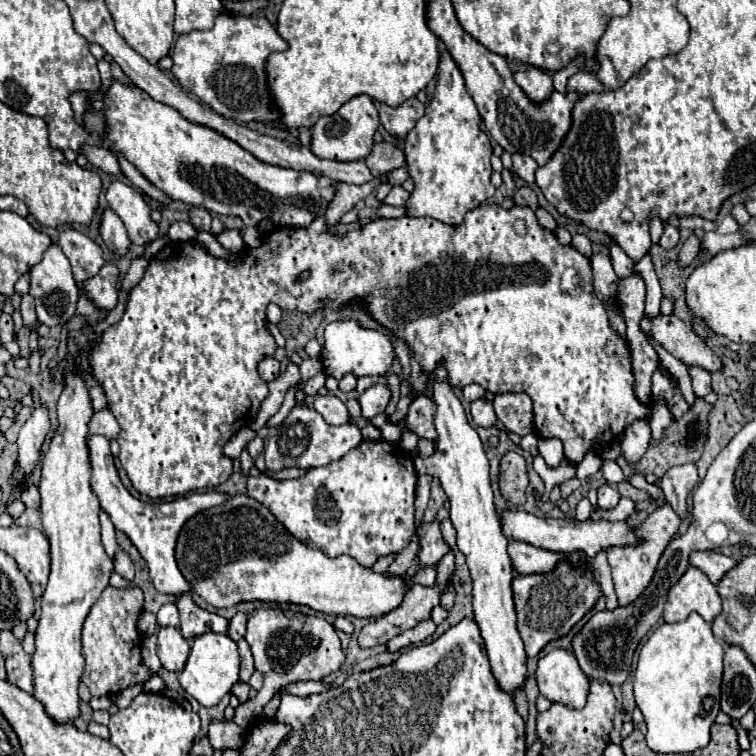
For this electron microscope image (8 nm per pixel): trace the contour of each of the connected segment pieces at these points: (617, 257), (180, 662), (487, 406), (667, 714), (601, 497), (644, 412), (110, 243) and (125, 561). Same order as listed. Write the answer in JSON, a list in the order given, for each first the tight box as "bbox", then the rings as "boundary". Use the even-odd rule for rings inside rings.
[{"bbox":[610,240,634,276],"boundary":[[[610,240],[610,258],[612,258],[612,266],[614,266],[614,272],[618,274],[618,276],[630,276],[632,274],[632,268],[634,268],[634,260],[632,258],[628,258],[626,254],[624,254],[624,250],[614,242],[614,240]]]},{"bbox":[158,626,190,672],"boundary":[[[166,626],[158,630],[158,658],[166,670],[180,672],[190,654],[190,642],[180,636],[180,630]]]},{"bbox":[470,398,496,428],"boundary":[[[486,398],[474,400],[474,402],[470,404],[470,410],[472,410],[472,420],[474,420],[478,426],[490,428],[490,426],[496,422],[496,414],[494,414],[492,402],[488,402]]]},{"bbox":[634,612,722,752],"boundary":[[[696,612],[684,622],[662,624],[650,634],[634,672],[634,698],[648,726],[646,742],[654,752],[694,752],[710,742],[710,726],[720,712],[722,656],[712,626]]]},{"bbox":[598,484,620,510],"boundary":[[[606,484],[598,488],[598,504],[602,510],[612,510],[618,506],[618,502],[620,502],[620,494],[612,486]]]},{"bbox":[90,204,652,498],"boundary":[[[484,204],[474,210],[470,210],[464,216],[464,222],[460,226],[448,226],[440,224],[432,218],[410,218],[402,216],[396,220],[372,220],[360,230],[348,232],[342,238],[332,236],[326,232],[324,218],[316,218],[308,228],[274,228],[272,232],[266,232],[262,236],[262,246],[256,250],[244,248],[242,258],[236,266],[230,266],[226,260],[212,258],[204,248],[196,246],[196,240],[190,242],[172,242],[172,244],[184,244],[184,246],[164,246],[148,264],[144,278],[138,286],[132,288],[126,312],[120,322],[110,326],[102,334],[102,342],[94,348],[90,364],[92,374],[96,382],[104,388],[108,398],[108,410],[116,416],[122,432],[118,436],[120,444],[120,464],[126,470],[132,486],[148,498],[168,498],[168,496],[180,496],[186,492],[202,490],[202,488],[214,488],[228,480],[232,474],[232,460],[222,456],[222,446],[232,438],[234,432],[238,432],[244,426],[250,426],[256,418],[256,412],[262,404],[262,400],[268,396],[266,382],[258,376],[258,360],[264,356],[272,356],[276,350],[274,338],[266,332],[266,306],[270,302],[278,304],[282,310],[300,310],[300,312],[312,312],[318,306],[332,304],[338,308],[340,304],[346,304],[352,298],[366,298],[368,312],[390,332],[400,336],[410,350],[414,350],[414,358],[420,362],[424,372],[432,372],[438,364],[438,360],[446,360],[448,380],[454,388],[464,388],[466,384],[478,382],[484,390],[490,390],[494,394],[506,394],[506,392],[526,392],[532,398],[534,404],[534,434],[538,438],[558,438],[564,444],[564,460],[570,466],[578,466],[588,452],[600,454],[604,448],[610,446],[616,438],[624,434],[624,430],[636,422],[636,420],[650,420],[652,414],[652,402],[640,402],[636,400],[634,384],[632,384],[632,354],[628,348],[626,338],[622,338],[610,324],[608,310],[602,300],[598,300],[594,286],[592,286],[592,268],[590,260],[580,254],[574,246],[564,246],[558,242],[556,234],[542,228],[534,210],[526,206],[514,206],[510,210],[500,208],[498,204]],[[516,220],[524,220],[526,234],[516,234],[514,224]],[[310,270],[310,278],[302,280],[302,272]],[[570,272],[574,276],[572,286],[568,290],[562,288],[564,274]]]},{"bbox":[100,208,130,254],"boundary":[[[106,208],[104,214],[102,214],[100,236],[112,252],[116,252],[116,254],[126,254],[128,252],[130,240],[126,236],[124,222],[116,216],[116,212],[112,212],[112,208]]]},{"bbox":[114,548,134,580],"boundary":[[[118,548],[116,556],[114,556],[114,570],[116,570],[120,576],[128,578],[128,580],[134,578],[134,564],[132,564],[128,552],[122,550],[122,548]]]}]

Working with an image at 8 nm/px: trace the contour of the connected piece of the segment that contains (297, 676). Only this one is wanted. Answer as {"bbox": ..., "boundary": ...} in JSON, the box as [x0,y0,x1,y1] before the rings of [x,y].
{"bbox":[234,608,346,728],"boundary":[[[270,608],[270,610],[256,610],[248,616],[248,630],[246,642],[250,644],[254,656],[254,668],[264,676],[264,684],[256,698],[250,698],[246,704],[236,708],[234,722],[240,728],[246,728],[252,718],[262,716],[264,704],[270,702],[274,690],[286,688],[296,682],[308,680],[322,680],[324,676],[340,670],[346,660],[346,654],[340,646],[340,638],[330,622],[318,616],[292,616],[288,612]]]}

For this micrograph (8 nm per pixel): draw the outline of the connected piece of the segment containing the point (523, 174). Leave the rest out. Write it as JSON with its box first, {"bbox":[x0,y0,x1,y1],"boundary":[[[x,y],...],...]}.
{"bbox":[512,154,538,186],"boundary":[[[514,154],[514,156],[512,156],[512,162],[514,162],[516,174],[518,174],[522,180],[526,180],[528,186],[532,186],[538,164],[536,164],[530,156],[524,156],[524,154]]]}

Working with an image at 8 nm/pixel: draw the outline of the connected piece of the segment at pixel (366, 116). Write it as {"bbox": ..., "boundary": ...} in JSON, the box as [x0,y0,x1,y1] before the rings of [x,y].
{"bbox":[310,96,378,162],"boundary":[[[354,96],[350,102],[342,104],[342,108],[332,116],[322,116],[310,130],[312,130],[312,144],[310,150],[314,156],[326,158],[326,160],[340,160],[340,162],[352,162],[352,160],[364,160],[372,150],[372,136],[378,128],[378,112],[374,102],[368,96]]]}

